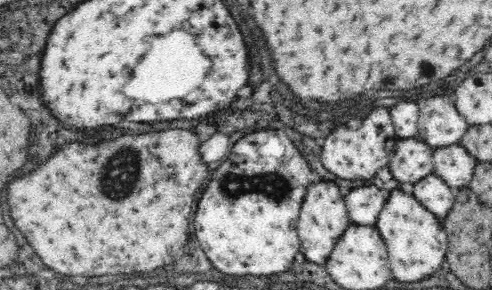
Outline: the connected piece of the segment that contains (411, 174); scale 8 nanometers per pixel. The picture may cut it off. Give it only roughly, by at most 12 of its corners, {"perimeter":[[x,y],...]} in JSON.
{"perimeter":[[414,137],[399,140],[388,167],[399,182],[434,173],[432,149]]}

